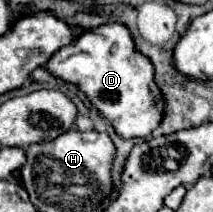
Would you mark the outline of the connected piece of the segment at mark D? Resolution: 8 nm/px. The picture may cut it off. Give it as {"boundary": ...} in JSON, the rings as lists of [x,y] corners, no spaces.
{"boundary":[[[110,23],[110,25],[100,25],[96,29],[88,29],[84,31],[78,39],[74,39],[68,47],[62,47],[60,51],[56,51],[56,55],[52,55],[52,59],[46,63],[46,69],[68,83],[78,85],[78,89],[88,97],[88,101],[96,107],[96,111],[108,119],[114,127],[114,131],[122,137],[122,139],[134,139],[134,137],[148,137],[160,123],[162,117],[162,103],[154,101],[154,95],[150,91],[150,87],[154,85],[154,67],[150,63],[148,57],[144,57],[142,53],[136,51],[134,41],[130,31],[120,25],[120,23]]]}

